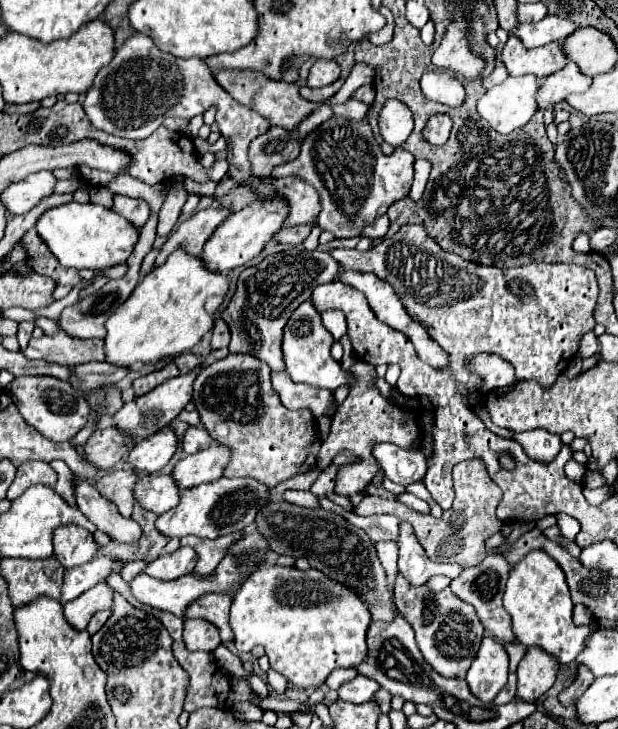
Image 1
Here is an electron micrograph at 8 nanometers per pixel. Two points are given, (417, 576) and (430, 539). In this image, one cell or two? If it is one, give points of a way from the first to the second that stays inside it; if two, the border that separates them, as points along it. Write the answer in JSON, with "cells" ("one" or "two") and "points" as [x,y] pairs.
{"cells":"two","points":[[401,521],[409,522],[413,526],[414,534],[417,536],[418,542],[422,545],[426,556],[430,560],[437,563],[454,563],[462,568]]}

